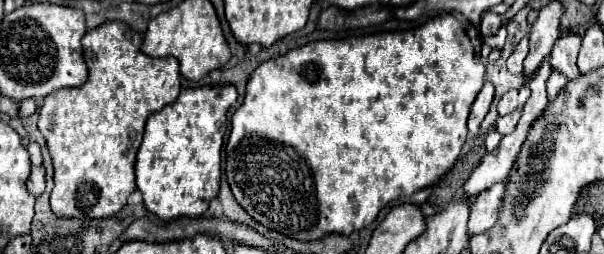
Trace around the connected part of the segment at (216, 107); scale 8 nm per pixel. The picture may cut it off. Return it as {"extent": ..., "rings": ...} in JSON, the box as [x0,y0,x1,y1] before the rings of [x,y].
{"extent":[136,84,238,222],"rings":[[[232,84],[226,86],[202,86],[186,88],[180,92],[174,104],[164,106],[160,112],[154,112],[146,122],[144,140],[136,154],[136,186],[142,192],[144,206],[156,214],[160,220],[168,222],[180,216],[200,216],[208,210],[212,198],[220,190],[220,160],[222,160],[222,142],[226,132],[228,108],[236,102],[238,94]]]}

